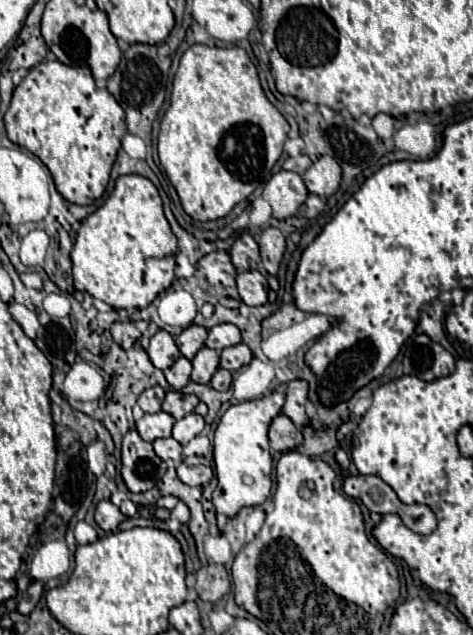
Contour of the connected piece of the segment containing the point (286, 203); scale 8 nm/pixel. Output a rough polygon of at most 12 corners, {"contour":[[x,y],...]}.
{"contour":[[274,174],[262,192],[278,220],[296,216],[308,190],[302,176]]}

